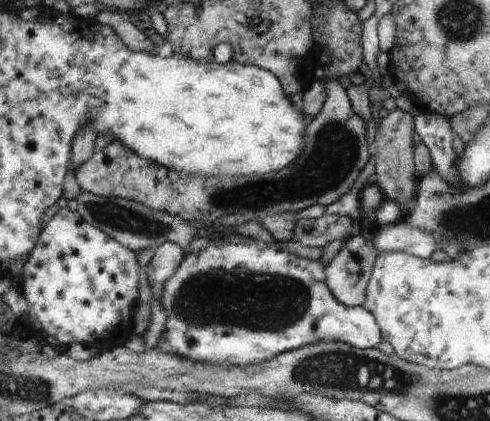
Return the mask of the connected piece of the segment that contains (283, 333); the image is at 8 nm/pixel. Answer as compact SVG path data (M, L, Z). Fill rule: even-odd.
M215 235L208 237L207 240L197 243L194 247L188 249L188 253L183 256L183 259L177 270L172 274L162 286L161 306L167 314L166 325L164 326L163 339L161 340L160 350L170 350L172 354L180 358L190 359L195 363L205 365L214 365L217 367L247 367L261 365L263 362L269 361L279 354L301 349L308 345L315 345L318 342L338 341L349 344L358 349L373 349L377 348L380 341L383 340L381 327L379 326L375 316L366 310L366 307L347 307L338 299L334 298L332 291L325 279L325 266L320 260L312 260L307 257L300 257L292 252L289 252L285 247L283 251L278 247L278 241L273 241L272 244L259 245L257 239L250 237L230 237ZM221 238L221 243L215 243L213 240Z

